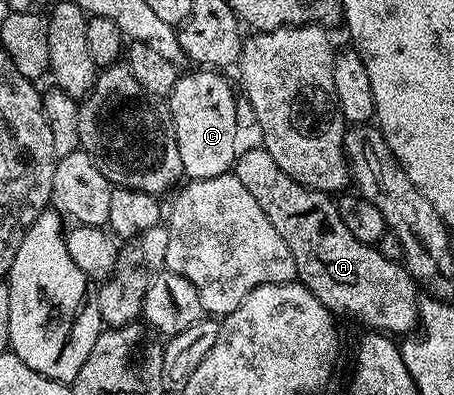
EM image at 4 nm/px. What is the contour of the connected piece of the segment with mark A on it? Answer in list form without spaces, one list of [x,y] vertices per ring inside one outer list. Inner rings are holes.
[[[263,148],[242,149],[237,155],[235,173],[239,184],[243,184],[243,188],[247,188],[251,196],[255,196],[267,220],[275,224],[275,232],[279,232],[287,248],[291,248],[291,256],[295,256],[297,265],[297,278],[328,310],[332,310],[337,316],[346,314],[347,317],[362,322],[370,331],[384,332],[390,336],[409,336],[418,329],[417,282],[401,262],[387,260],[387,256],[379,253],[376,245],[368,246],[355,240],[355,236],[347,232],[347,224],[343,224],[339,216],[336,201],[326,191],[312,190],[310,186],[291,180],[291,176],[287,176],[287,172],[283,172],[283,168],[279,168],[279,164],[275,164],[275,160],[271,160],[271,156]]]

